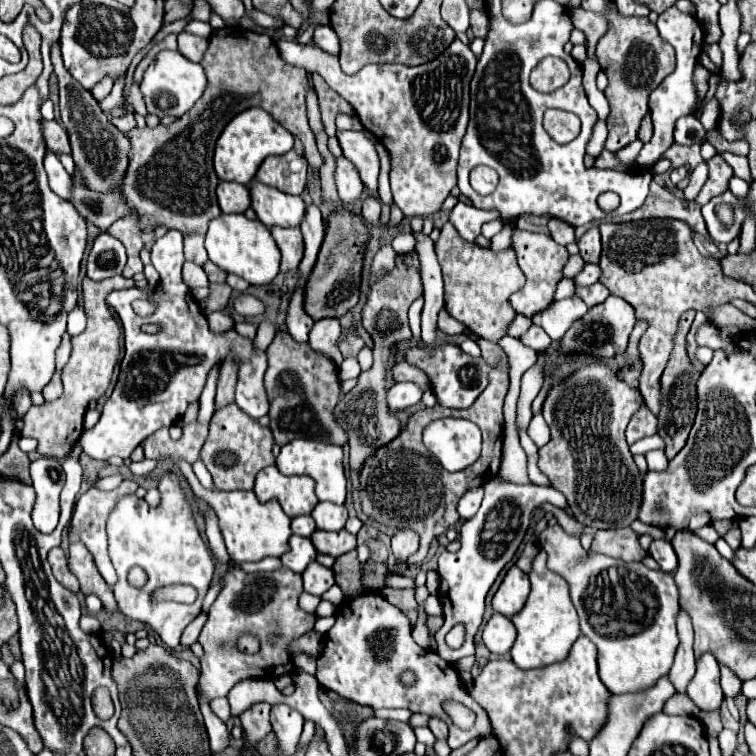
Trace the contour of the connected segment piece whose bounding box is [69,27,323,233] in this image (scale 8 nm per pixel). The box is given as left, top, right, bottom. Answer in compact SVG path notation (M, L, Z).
M241 27L215 29L209 37L209 47L201 67L207 75L207 89L191 111L173 121L169 127L157 125L155 129L145 127L129 133L129 171L117 197L111 193L71 191L69 201L85 221L91 221L101 231L107 231L113 221L129 213L127 209L135 209L143 223L167 225L169 229L177 229L181 233L205 233L209 221L221 215L215 197L215 187L219 183L213 171L215 141L231 117L249 107L265 109L289 133L299 137L303 141L307 161L315 169L321 167L323 157L317 151L315 137L307 123L307 71L285 63L271 37Z

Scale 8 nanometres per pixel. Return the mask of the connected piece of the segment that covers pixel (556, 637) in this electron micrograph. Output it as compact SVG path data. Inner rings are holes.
M545 551L537 553L533 561L533 571L529 573L529 580L531 590L525 601L525 607L511 617L517 629L517 641L511 647L511 657L513 663L521 669L535 669L563 661L575 639L581 635L577 611L569 597L569 585L561 575L553 573L547 567Z

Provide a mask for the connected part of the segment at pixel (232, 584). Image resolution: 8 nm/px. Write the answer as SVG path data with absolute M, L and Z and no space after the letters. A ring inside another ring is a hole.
M235 567L225 577L225 587L211 605L209 619L199 635L199 643L205 649L205 657L201 659L201 675L197 689L205 701L227 697L231 687L241 679L275 679L295 669L289 655L285 655L285 643L305 631L311 631L317 621L313 613L305 613L297 605L297 597L301 593L301 575L287 567L281 567L271 573L245 573L243 569ZM243 633L253 633L259 637L259 653L247 655L235 649L235 641Z

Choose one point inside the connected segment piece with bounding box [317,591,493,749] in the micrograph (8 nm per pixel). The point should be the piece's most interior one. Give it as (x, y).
(370, 646)

